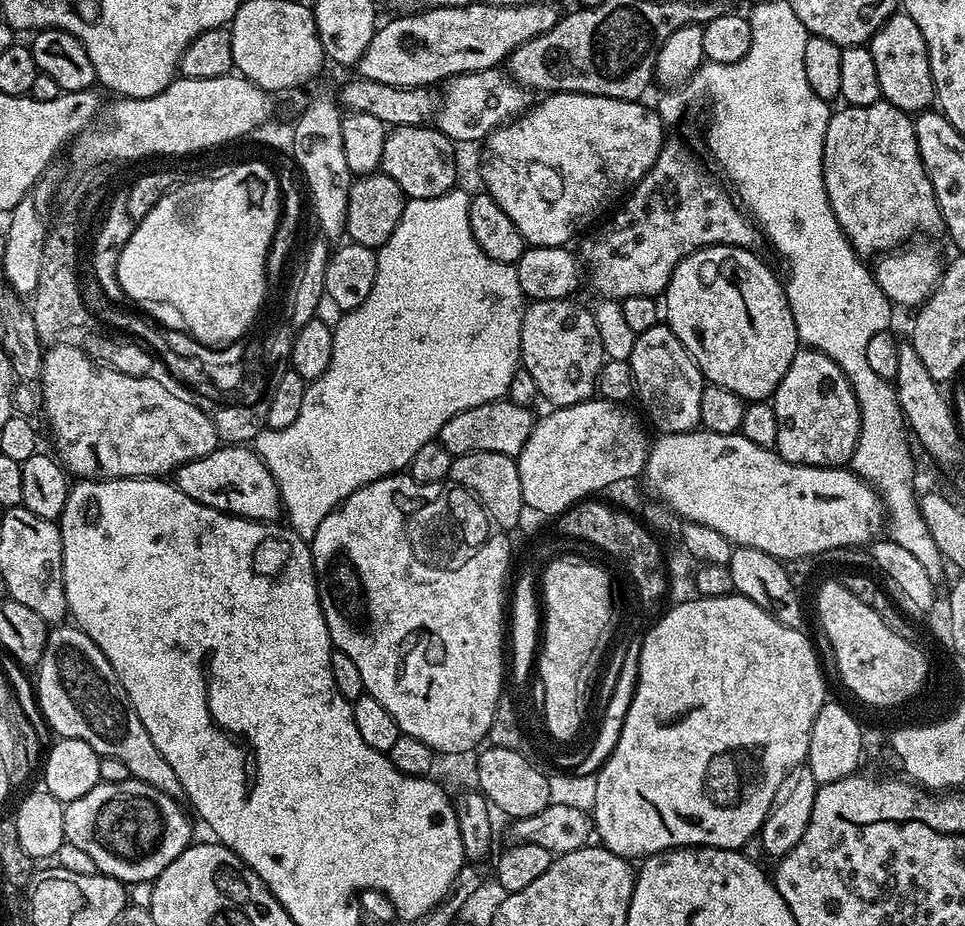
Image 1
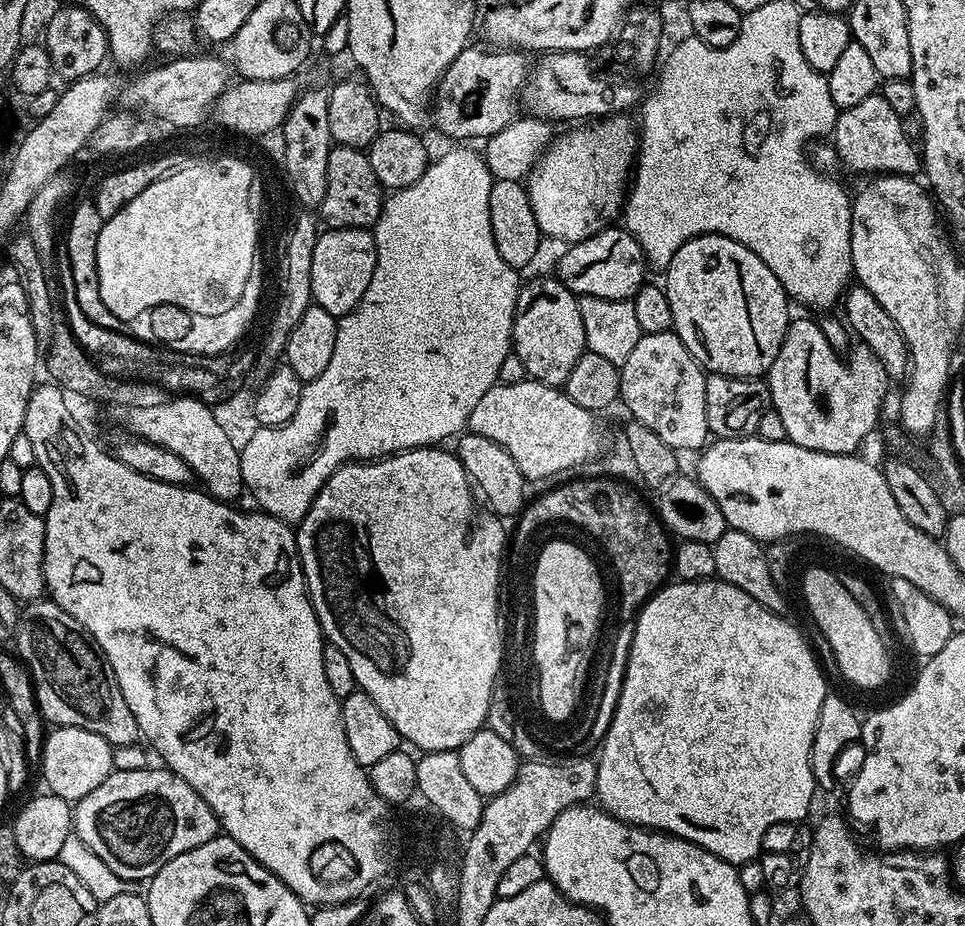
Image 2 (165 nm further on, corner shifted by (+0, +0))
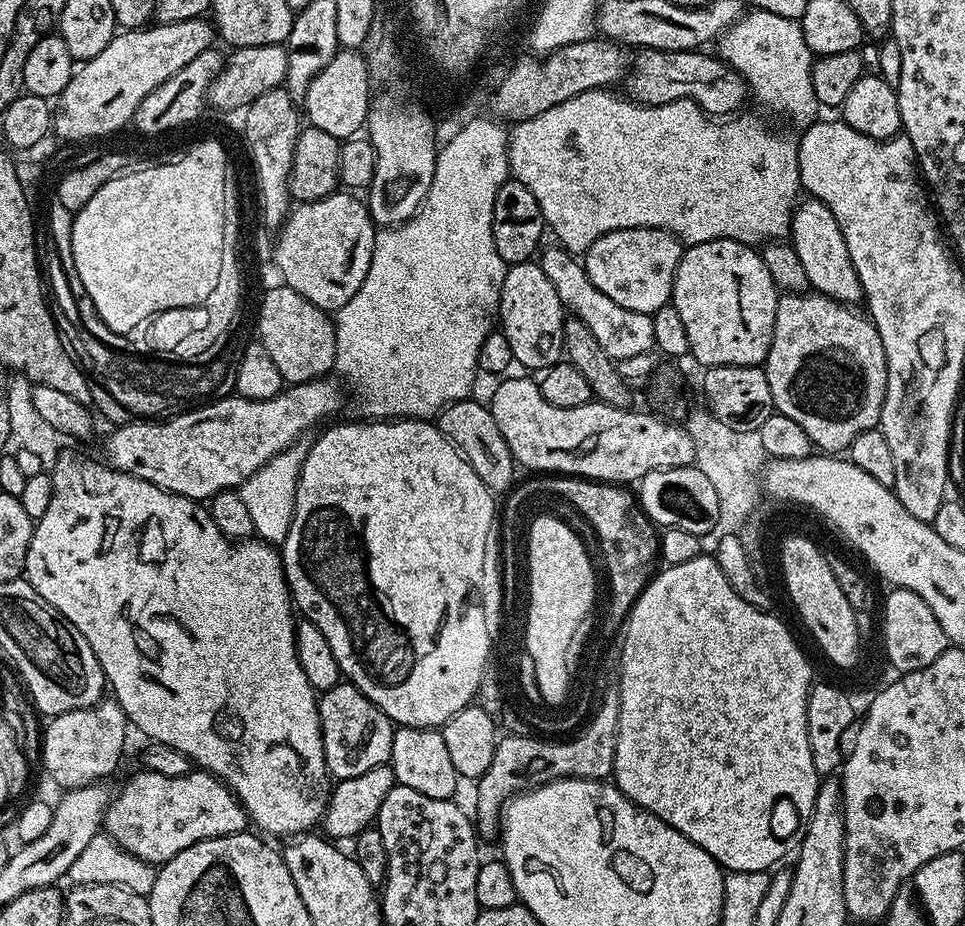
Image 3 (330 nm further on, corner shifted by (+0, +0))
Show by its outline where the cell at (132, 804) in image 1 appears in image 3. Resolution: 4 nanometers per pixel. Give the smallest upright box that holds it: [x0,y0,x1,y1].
[103,770,249,866]

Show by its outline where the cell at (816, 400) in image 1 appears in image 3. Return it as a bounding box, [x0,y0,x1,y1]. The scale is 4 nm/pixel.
[763,294,888,454]

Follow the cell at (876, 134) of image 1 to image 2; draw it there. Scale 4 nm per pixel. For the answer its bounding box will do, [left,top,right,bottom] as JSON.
[831,94,922,177]

